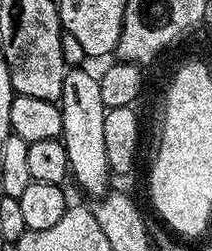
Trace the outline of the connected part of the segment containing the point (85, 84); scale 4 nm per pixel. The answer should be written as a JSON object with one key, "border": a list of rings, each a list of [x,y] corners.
{"border":[[[72,67],[64,76],[63,92],[59,99],[61,107],[61,139],[68,156],[68,164],[73,180],[93,198],[107,194],[111,184],[111,171],[104,147],[104,121],[106,109],[100,95],[100,79],[89,74],[84,67]]]}

